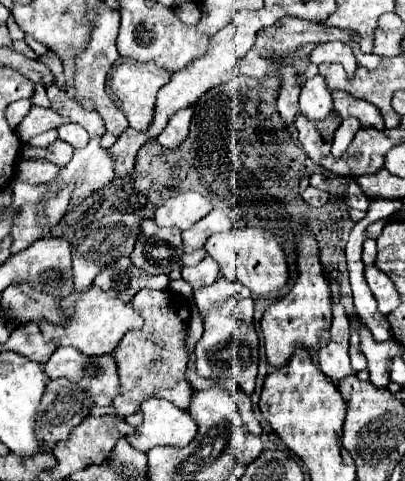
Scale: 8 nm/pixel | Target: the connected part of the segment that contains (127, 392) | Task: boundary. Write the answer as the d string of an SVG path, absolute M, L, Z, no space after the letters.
M140 290L130 306L142 316L144 326L140 330L130 330L114 350L118 376L120 376L120 394L112 408L118 416L136 414L140 404L146 398L158 396L170 400L174 406L186 410L192 398L192 388L186 380L188 350L184 340L188 338L188 320L190 310L186 298L172 290Z

